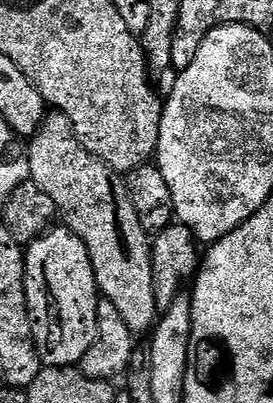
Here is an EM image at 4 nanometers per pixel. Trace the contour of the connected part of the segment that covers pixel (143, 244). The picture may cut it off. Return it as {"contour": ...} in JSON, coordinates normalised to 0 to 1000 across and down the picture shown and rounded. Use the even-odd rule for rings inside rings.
{"contour":[[[216,278],[179,280],[165,290],[143,328],[117,335],[95,370],[110,449],[139,457],[154,476],[176,479],[183,496],[198,496],[209,524],[227,533],[231,558],[319,605],[352,710],[366,717],[370,732],[392,749],[418,754],[418,764],[432,764],[447,794],[462,794],[487,831],[538,831],[579,797],[579,752],[557,682],[557,591],[542,573],[520,566],[505,526],[491,526],[458,444],[410,424],[370,392],[333,382],[278,345],[256,298]]]}

